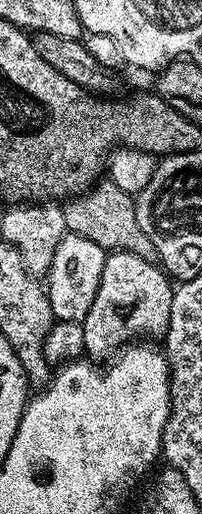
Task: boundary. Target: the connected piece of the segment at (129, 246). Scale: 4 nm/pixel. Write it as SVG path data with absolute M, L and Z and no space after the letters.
M101 179L87 192L71 197L63 205L63 210L68 232L78 234L82 238L90 238L90 242L98 242L98 246L102 246L108 252L129 252L138 254L138 258L156 260L154 242L150 242L142 226L138 226L133 193L118 190L118 186L114 186L112 180Z

